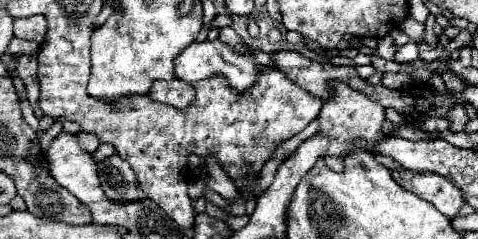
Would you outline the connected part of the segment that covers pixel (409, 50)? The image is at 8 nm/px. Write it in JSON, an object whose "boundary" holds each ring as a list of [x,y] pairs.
{"boundary":[[[410,40],[406,46],[396,50],[396,60],[398,62],[412,62],[418,58],[418,44],[414,40]]]}

